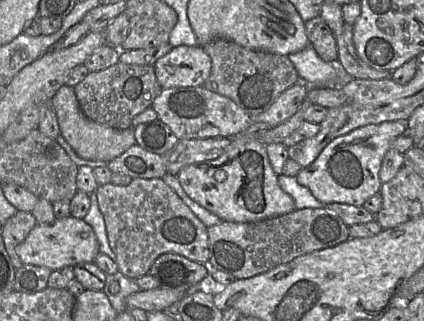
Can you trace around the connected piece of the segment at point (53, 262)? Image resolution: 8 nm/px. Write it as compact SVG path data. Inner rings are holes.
M68 216L51 224L36 224L25 240L16 247L23 264L44 266L58 270L81 263L92 263L99 253L99 244L93 228L83 219Z

